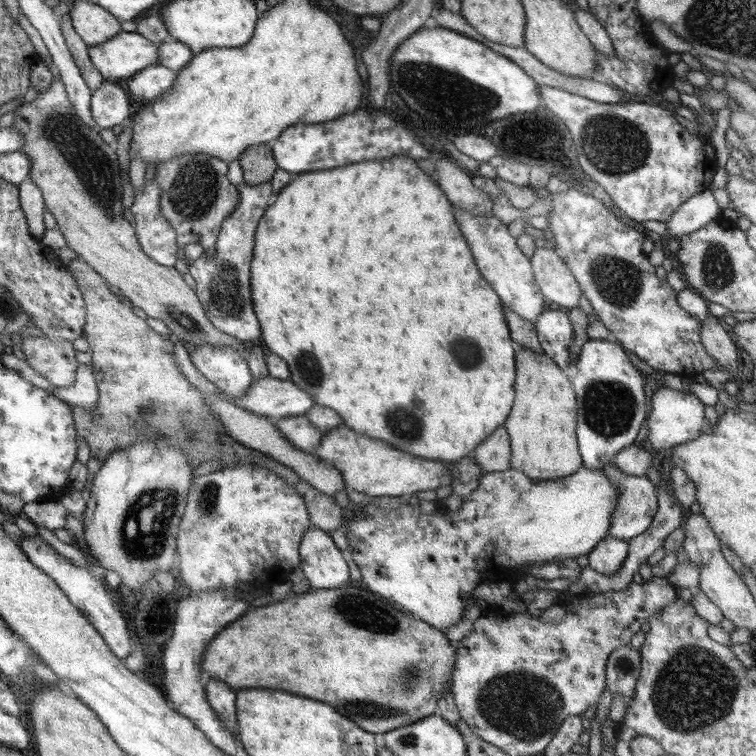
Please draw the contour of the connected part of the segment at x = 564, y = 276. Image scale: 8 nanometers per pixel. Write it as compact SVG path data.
M536 247L530 261L533 261L537 283L553 307L569 310L578 306L581 286L578 286L573 271L554 249Z

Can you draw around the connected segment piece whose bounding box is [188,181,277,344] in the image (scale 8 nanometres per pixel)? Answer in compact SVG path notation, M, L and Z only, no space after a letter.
M270 181L249 185L240 185L242 200L238 203L230 218L218 235L217 252L211 256L203 254L189 266L188 272L194 276L198 296L202 296L202 304L206 304L206 312L210 312L210 320L218 324L218 329L233 336L234 339L248 342L259 342L262 338L261 323L257 319L252 299L252 260L253 249L256 247L255 235L259 220L265 210L276 200L273 184Z

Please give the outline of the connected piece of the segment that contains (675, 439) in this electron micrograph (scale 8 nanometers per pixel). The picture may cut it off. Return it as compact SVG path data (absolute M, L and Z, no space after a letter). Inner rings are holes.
M660 385L652 395L650 416L646 416L648 423L646 436L651 442L652 449L660 451L661 449L678 447L678 444L698 438L707 422L704 417L704 406L705 404L692 392L679 391Z

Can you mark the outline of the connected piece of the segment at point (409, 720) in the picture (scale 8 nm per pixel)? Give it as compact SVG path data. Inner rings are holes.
M344 585L290 594L286 602L254 608L254 614L248 612L238 618L214 644L210 642L206 647L204 675L226 680L234 690L272 688L326 700L326 704L342 708L350 720L358 720L362 729L373 734L385 734L417 723L436 714L436 702L453 688L456 654L440 629L410 614L402 614L400 608L396 610L388 602L373 592Z

